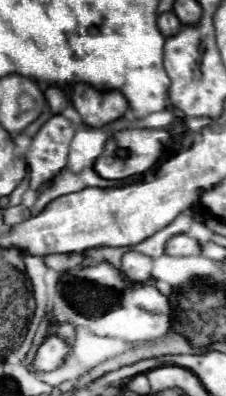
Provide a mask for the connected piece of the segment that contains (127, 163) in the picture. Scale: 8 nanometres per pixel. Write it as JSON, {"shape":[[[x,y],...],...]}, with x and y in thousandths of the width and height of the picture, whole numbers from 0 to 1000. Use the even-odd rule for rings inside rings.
{"shape":[[[690,323],[531,328],[478,348],[460,384],[434,394],[434,404],[416,414],[416,429],[434,434],[434,444],[451,444],[469,455],[549,455],[566,444],[628,439],[690,414],[690,404],[708,399],[708,389],[743,359],[752,359],[752,338],[735,328],[690,328]]]}

